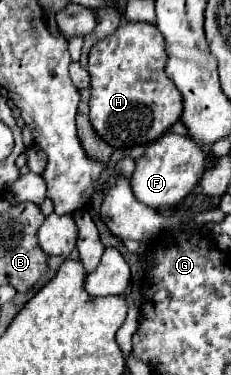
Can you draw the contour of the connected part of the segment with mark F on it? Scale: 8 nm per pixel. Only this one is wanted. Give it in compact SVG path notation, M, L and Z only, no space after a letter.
M166 132L164 136L154 140L140 158L136 158L136 170L130 178L132 192L140 202L144 202L150 208L160 208L164 204L170 206L180 204L198 186L200 172L204 170L204 162L206 162L206 154L196 142L192 142L188 136Z

